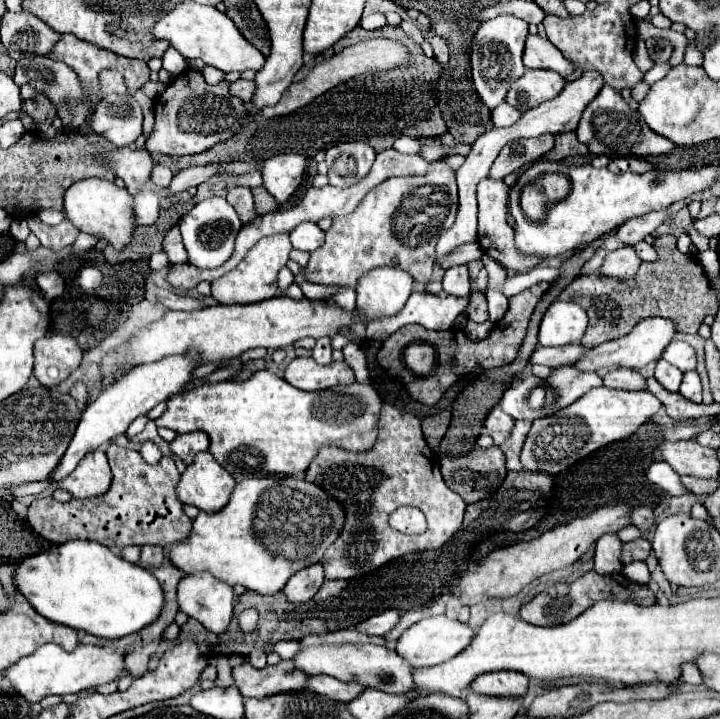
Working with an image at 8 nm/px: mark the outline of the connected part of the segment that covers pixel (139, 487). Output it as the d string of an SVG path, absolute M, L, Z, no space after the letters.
M110 444L104 448L108 456L114 480L106 496L70 502L58 502L52 496L38 498L28 506L28 522L30 526L46 540L54 544L62 544L72 538L96 540L108 548L124 548L124 546L144 546L158 544L166 546L172 542L182 542L188 538L192 530L192 520L184 514L182 502L176 496L176 486L180 482L180 472L172 458L164 456L158 464L150 466L142 460L140 452Z

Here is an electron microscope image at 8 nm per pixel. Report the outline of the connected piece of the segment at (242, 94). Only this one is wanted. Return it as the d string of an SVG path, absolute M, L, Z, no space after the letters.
M236 80L230 84L230 94L244 100L244 102L250 102L254 96L254 86L248 80Z

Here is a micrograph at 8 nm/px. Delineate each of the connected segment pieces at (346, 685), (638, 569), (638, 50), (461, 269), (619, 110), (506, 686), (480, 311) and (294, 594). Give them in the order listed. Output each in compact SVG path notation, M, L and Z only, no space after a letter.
M310 676L306 688L314 690L316 694L334 698L338 702L350 702L366 690L366 686L362 686L358 682L340 682L332 676Z
M632 562L622 568L622 574L636 584L648 584L648 578L650 578L646 562Z
M643 40L638 41L633 53L633 59L635 64L642 72L648 71L654 65L650 59L645 42Z
M462 264L462 266L448 268L442 284L444 284L444 290L448 294L468 296L470 294L470 274L468 274L468 266Z
M608 84L602 86L598 96L586 106L582 120L576 128L578 140L588 146L592 154L606 154L610 158L628 158L628 156L656 156L666 154L676 148L674 142L664 136L652 132L640 112L630 110L628 102L620 96L620 92Z
M496 670L480 674L472 680L470 690L488 696L524 696L528 688L528 678L514 670Z
M472 288L472 302L468 306L468 320L472 322L486 322L488 320L488 306L484 294L478 294L476 288Z
M318 562L294 574L288 580L284 594L288 596L290 602L308 602L320 590L322 582L324 582L324 566L322 562Z

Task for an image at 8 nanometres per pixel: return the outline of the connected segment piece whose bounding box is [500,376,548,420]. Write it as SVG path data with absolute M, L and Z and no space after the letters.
M530 376L530 378L526 378L526 380L522 380L522 382L514 382L514 384L502 394L502 398L500 398L500 408L502 408L508 416L512 416L514 420L534 420L534 418L540 418L540 416L548 414L546 408L532 410L532 408L528 406L528 394L530 394L530 390L536 388L536 386L546 386L546 382L540 380L540 378L536 378L536 376Z

